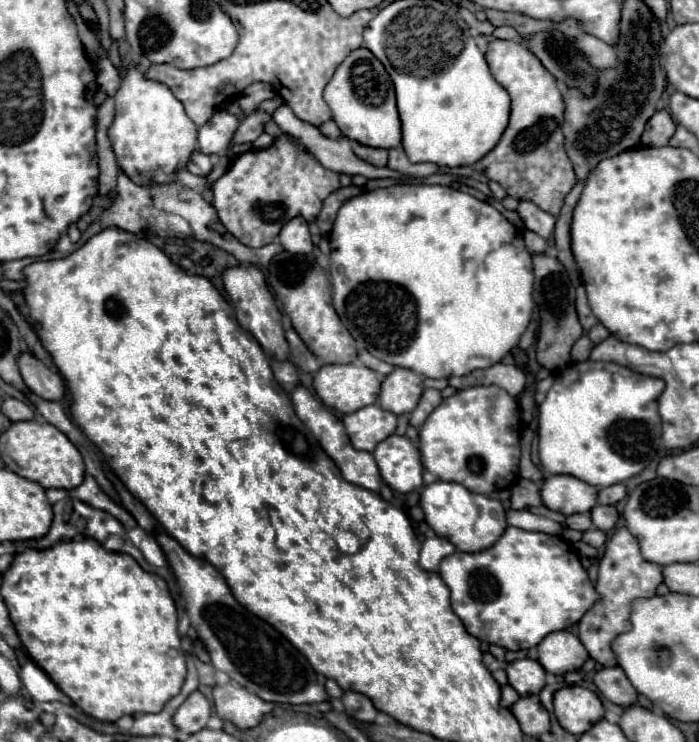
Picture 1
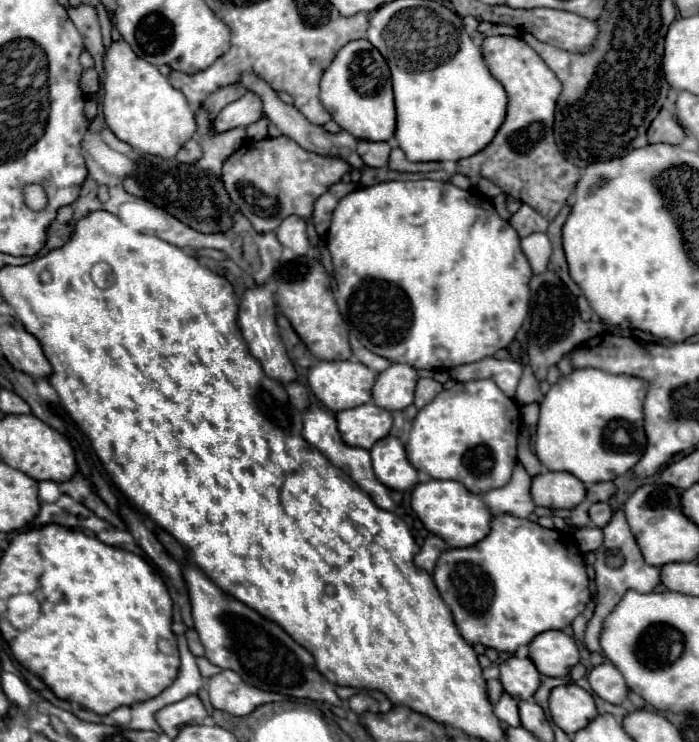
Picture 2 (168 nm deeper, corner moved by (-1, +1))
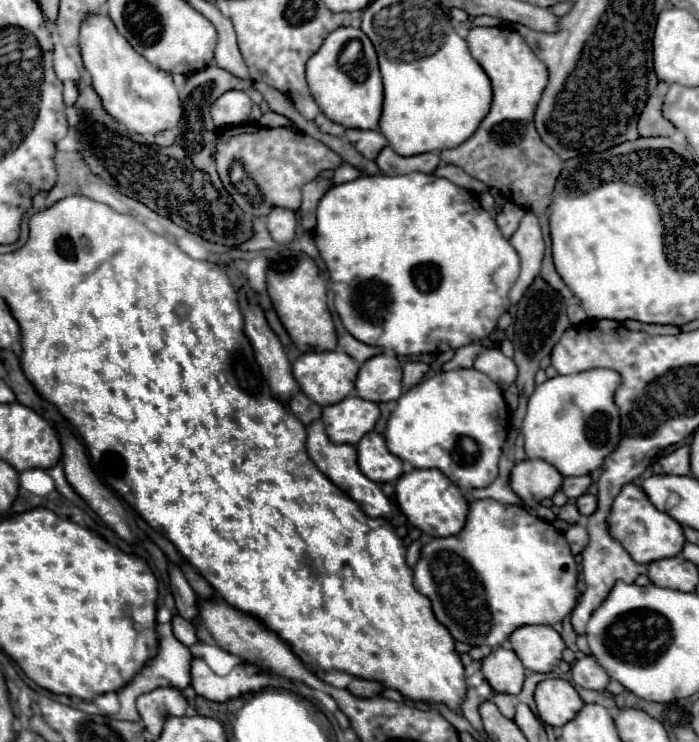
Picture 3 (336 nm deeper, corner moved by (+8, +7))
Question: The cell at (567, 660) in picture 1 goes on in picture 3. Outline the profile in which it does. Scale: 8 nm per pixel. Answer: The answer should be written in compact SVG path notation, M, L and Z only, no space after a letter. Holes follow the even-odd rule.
M521 626L509 636L513 652L525 668L533 672L551 672L561 662L563 638L551 626Z

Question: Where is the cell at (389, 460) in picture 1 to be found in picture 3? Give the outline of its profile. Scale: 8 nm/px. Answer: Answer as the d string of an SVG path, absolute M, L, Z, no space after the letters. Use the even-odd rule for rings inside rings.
M367 432L357 444L357 460L361 472L377 484L395 482L403 474L403 462L387 450L383 436L377 432Z

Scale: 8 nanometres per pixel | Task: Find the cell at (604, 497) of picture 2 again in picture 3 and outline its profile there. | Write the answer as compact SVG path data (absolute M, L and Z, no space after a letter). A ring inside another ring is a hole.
M569 476L569 478L563 478L563 484L561 484L561 490L569 496L569 498L579 498L587 492L591 484L591 476Z

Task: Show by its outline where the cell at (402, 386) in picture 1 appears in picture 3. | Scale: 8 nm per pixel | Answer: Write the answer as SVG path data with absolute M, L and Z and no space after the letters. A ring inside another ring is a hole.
M379 354L367 360L359 368L355 390L357 396L371 402L397 400L403 392L399 360L393 354Z

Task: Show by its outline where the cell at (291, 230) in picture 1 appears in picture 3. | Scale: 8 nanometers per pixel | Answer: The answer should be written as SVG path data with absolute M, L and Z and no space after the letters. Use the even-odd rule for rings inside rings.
M273 208L267 216L267 228L273 236L275 242L279 244L289 244L295 236L295 212L287 210L287 208Z

